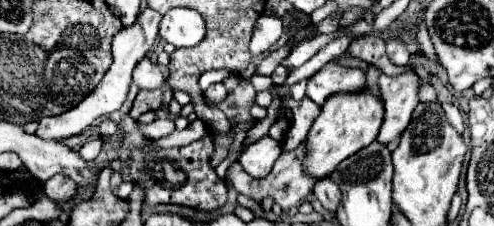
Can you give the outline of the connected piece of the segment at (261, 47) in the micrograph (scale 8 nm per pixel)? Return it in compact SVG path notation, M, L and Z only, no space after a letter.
M260 16L258 22L254 24L254 34L250 40L250 52L252 56L264 54L270 50L272 44L276 44L276 40L282 34L282 22L274 16Z

